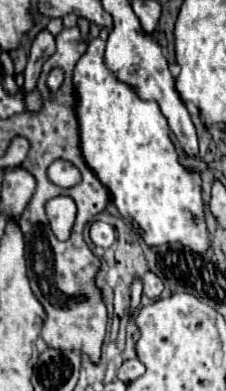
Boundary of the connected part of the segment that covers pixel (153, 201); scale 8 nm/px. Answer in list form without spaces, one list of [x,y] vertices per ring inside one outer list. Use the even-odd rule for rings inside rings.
[[[94,39],[88,51],[78,61],[74,69],[74,83],[78,93],[78,123],[80,123],[80,147],[84,161],[98,175],[102,185],[110,191],[112,203],[118,207],[124,219],[132,219],[140,225],[144,233],[144,243],[150,247],[164,243],[182,243],[184,247],[204,253],[210,247],[210,239],[205,223],[202,200],[202,180],[200,174],[178,161],[176,147],[170,139],[170,129],[166,117],[160,113],[154,101],[142,101],[136,97],[134,89],[120,83],[104,65],[104,41]]]

